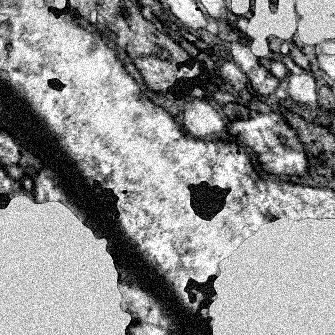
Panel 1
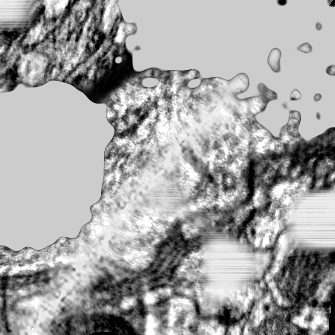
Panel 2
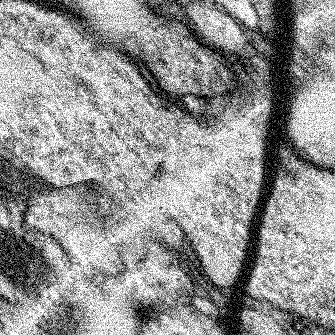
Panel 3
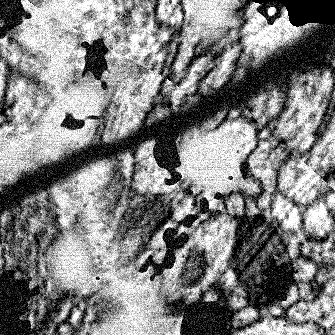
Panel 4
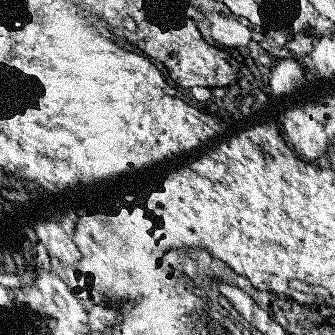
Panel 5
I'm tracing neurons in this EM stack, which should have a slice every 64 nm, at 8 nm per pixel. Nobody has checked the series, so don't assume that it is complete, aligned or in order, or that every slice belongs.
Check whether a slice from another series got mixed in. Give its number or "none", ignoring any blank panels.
4

